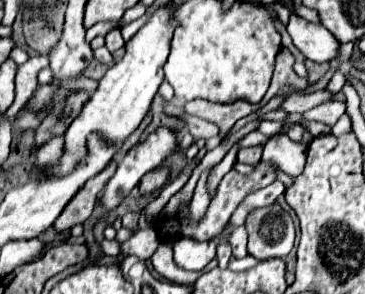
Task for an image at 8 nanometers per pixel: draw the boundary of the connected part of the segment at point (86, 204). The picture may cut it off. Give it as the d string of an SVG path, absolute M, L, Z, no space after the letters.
M117 161L113 165L109 165L101 175L97 175L97 177L89 179L89 183L85 183L85 187L79 191L79 195L73 201L69 201L69 205L65 207L65 211L57 217L57 223L53 223L53 227L55 227L57 233L69 231L73 225L79 225L79 223L83 223L83 221L89 219L89 215L93 213L93 207L95 207L99 191L113 177L115 169L117 169Z

